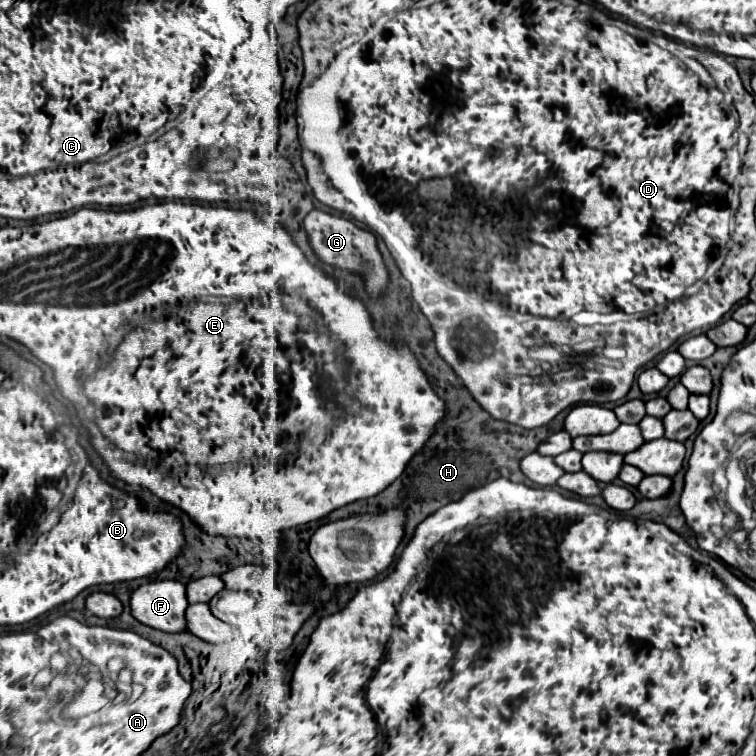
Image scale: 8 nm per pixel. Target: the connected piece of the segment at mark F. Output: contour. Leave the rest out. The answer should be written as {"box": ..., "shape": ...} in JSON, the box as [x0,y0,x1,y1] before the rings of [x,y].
{"box":[130,580,188,632],"shape":[[[152,580],[136,588],[130,596],[132,616],[162,632],[184,632],[184,612],[188,608],[186,586],[178,580]]]}

